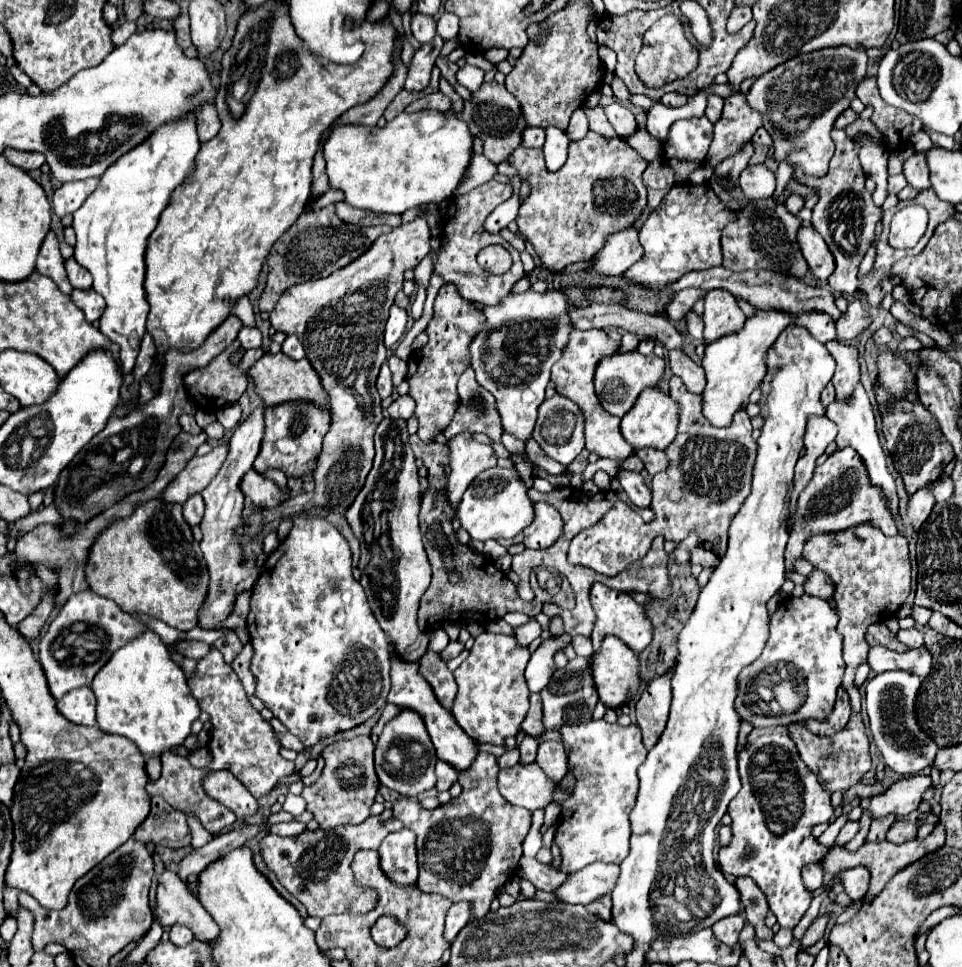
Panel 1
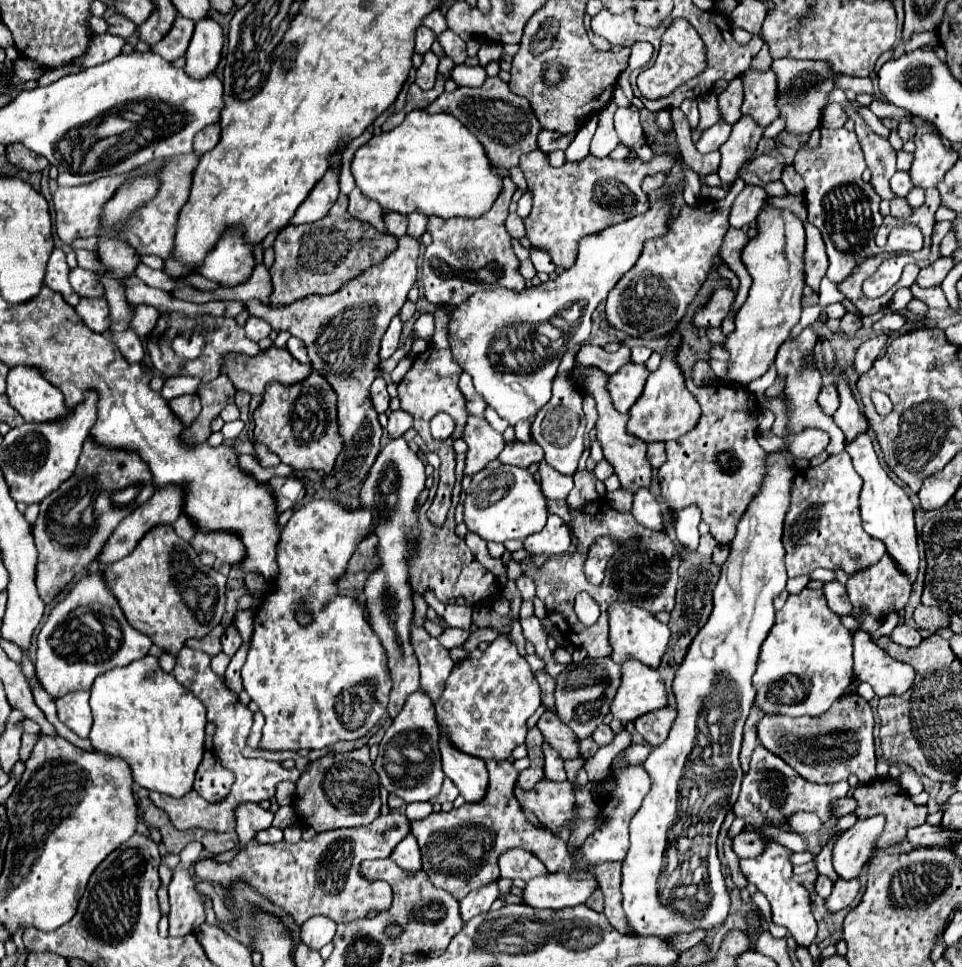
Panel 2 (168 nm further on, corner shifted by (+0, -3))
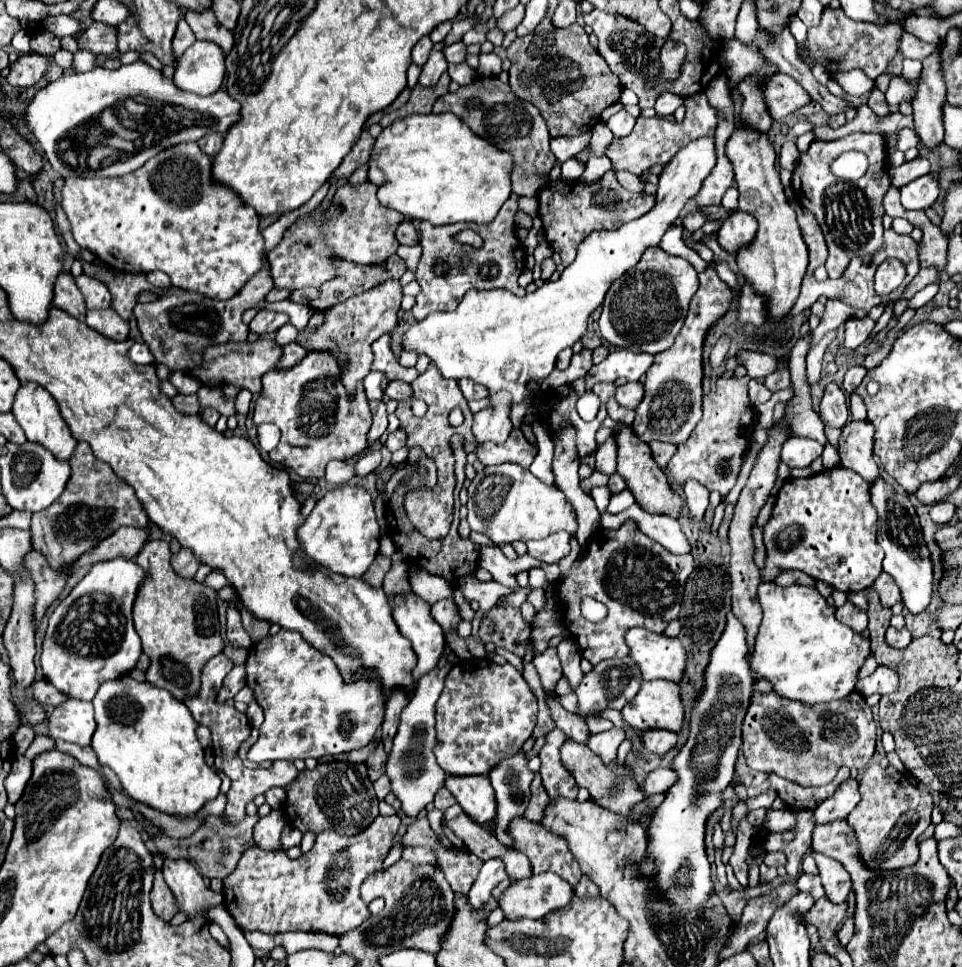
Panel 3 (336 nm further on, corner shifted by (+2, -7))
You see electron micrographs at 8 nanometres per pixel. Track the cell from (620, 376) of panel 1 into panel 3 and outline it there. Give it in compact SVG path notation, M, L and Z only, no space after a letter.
M641 383L619 385L615 399L619 401L619 405L623 405L627 409L635 409L641 403L641 399L643 399L643 385Z

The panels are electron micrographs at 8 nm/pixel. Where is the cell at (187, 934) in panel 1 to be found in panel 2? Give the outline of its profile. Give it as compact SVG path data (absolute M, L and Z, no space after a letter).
M189 843L181 851L181 863L173 871L173 881L169 885L169 935L183 937L195 931L197 925L205 921L201 895L195 891L195 879L189 875L189 867L199 859L203 851L201 843Z

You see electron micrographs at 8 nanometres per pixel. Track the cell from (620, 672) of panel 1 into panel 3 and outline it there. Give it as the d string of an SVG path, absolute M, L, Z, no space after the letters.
M645 681L641 691L623 707L621 713L637 731L667 729L679 733L685 717L679 685L673 681Z

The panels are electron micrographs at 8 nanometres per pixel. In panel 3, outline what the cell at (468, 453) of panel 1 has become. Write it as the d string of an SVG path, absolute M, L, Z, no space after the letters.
M499 391L497 395L491 395L489 401L491 401L489 407L475 413L473 435L477 443L485 443L485 441L503 443L513 429L511 417L509 417L511 413L509 395L505 395L505 391Z

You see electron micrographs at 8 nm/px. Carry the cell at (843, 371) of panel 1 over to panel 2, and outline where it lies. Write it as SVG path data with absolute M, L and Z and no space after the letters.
M839 369L839 373L837 373L837 389L839 389L839 411L835 411L833 421L841 427L841 431L845 433L845 437L849 441L857 433L867 431L867 419L859 411L857 399L851 391L851 385L847 381L847 373L843 369Z

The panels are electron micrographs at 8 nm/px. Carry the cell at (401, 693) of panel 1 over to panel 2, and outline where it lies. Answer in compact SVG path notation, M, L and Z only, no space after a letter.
M439 737L439 751L443 757L443 773L457 785L465 801L481 801L487 791L487 769L481 759L471 759L463 751L455 751L447 739Z

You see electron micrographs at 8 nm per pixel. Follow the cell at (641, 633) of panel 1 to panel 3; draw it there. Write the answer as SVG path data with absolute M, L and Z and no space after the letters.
M629 629L629 657L641 667L643 679L667 679L679 683L685 675L687 651L679 639L653 633L649 629Z

